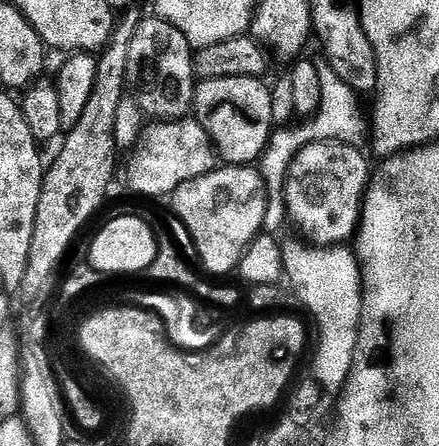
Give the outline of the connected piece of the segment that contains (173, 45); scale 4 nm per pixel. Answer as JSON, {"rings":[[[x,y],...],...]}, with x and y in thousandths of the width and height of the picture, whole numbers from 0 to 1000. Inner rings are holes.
{"rings":[[[367,40],[333,45],[296,81],[296,139],[294,150],[314,168],[323,186],[323,211],[312,217],[319,238],[335,262],[353,271],[412,269],[435,258],[442,242],[442,202],[446,173],[442,168],[442,119],[444,110],[433,105],[428,85],[410,67],[401,67],[396,54]]]}

